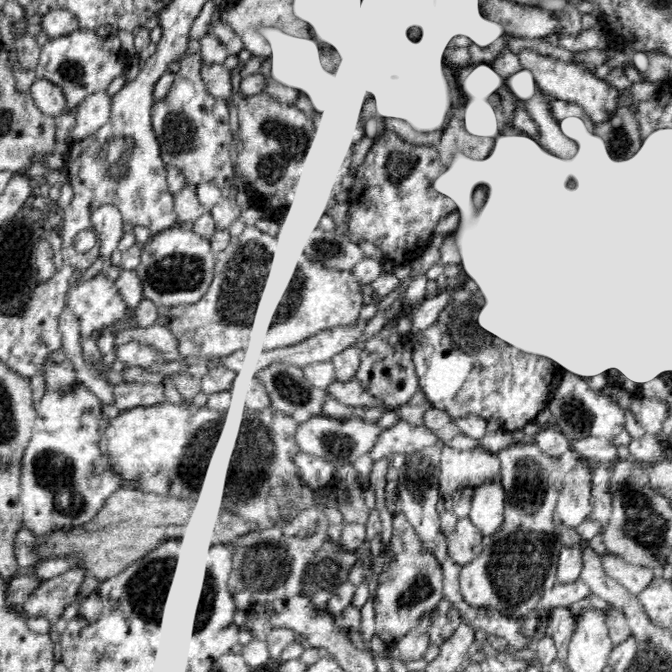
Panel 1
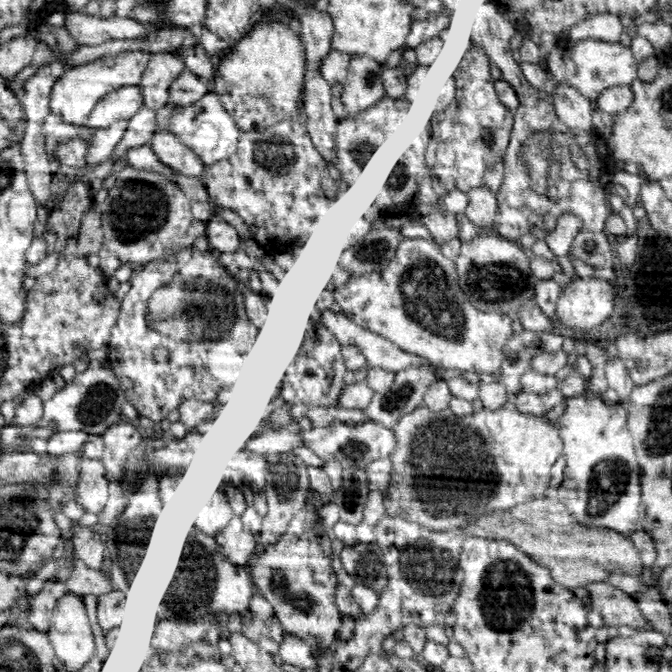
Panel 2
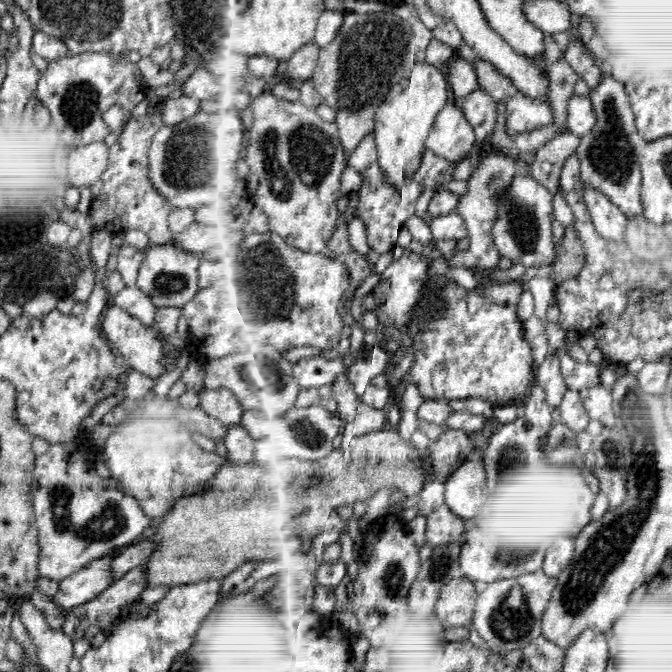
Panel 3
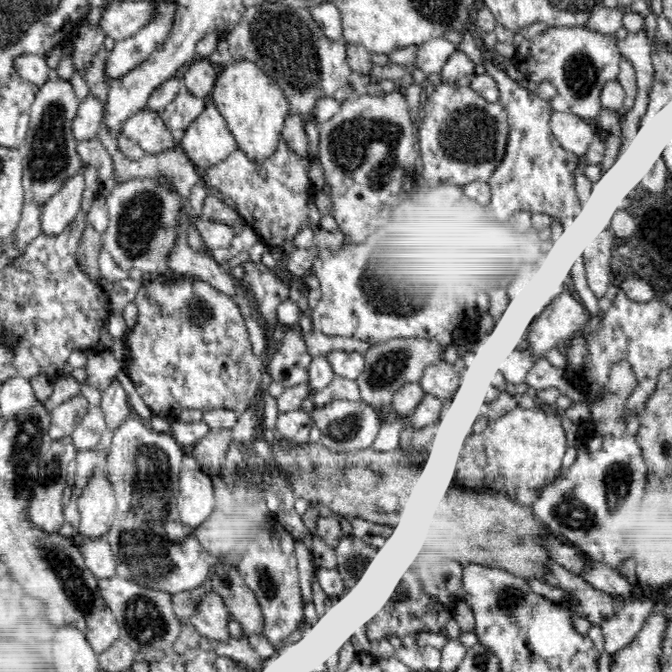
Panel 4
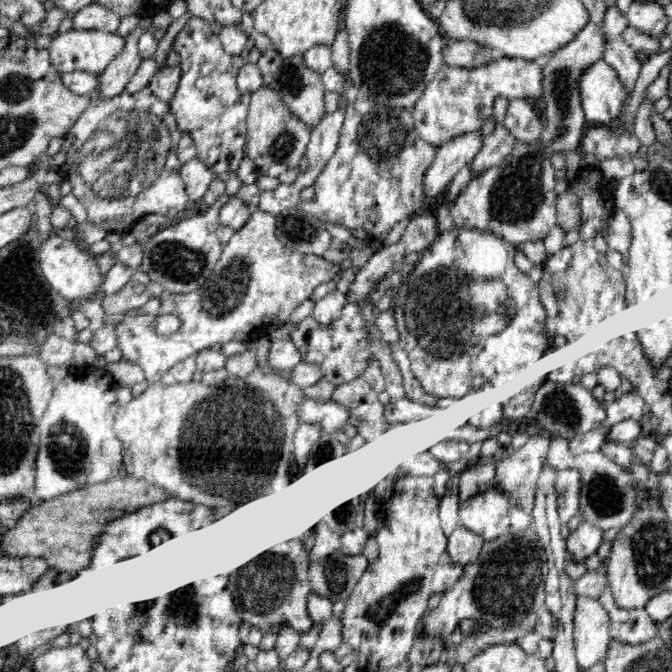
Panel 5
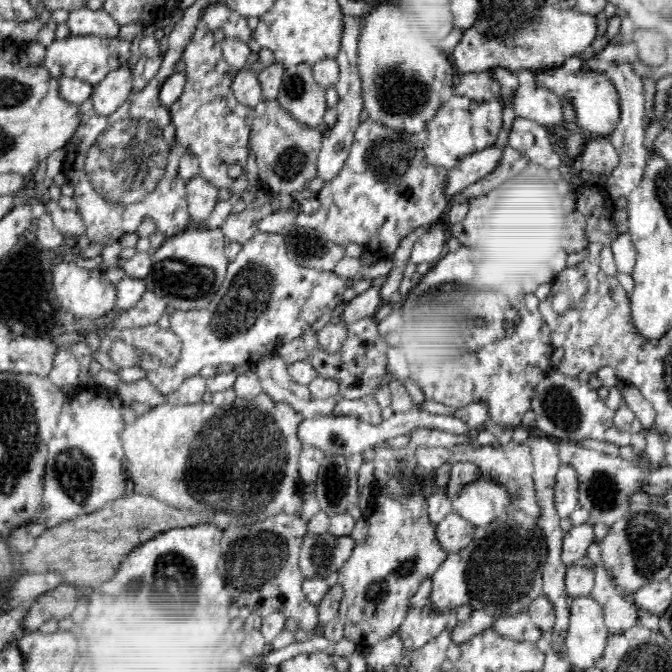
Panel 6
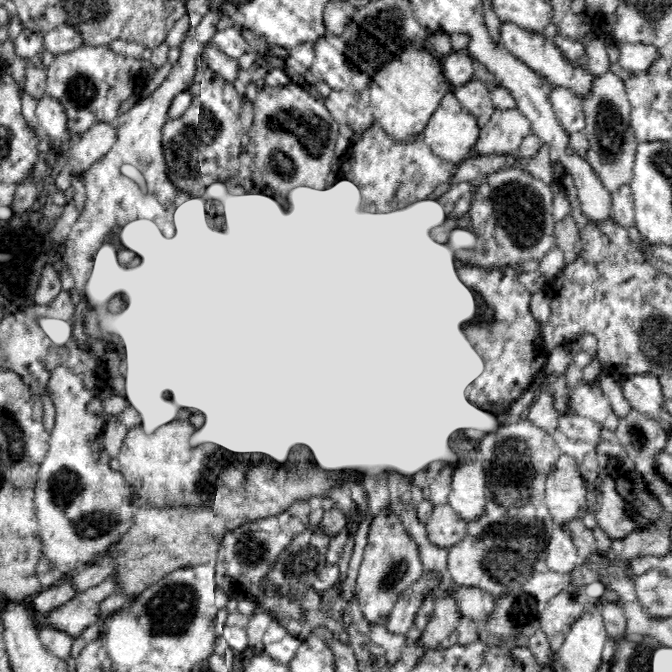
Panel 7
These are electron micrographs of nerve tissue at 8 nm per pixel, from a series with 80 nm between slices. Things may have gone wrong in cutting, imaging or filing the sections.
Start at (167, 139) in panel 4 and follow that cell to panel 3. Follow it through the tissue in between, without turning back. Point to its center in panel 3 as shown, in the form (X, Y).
(524, 115)

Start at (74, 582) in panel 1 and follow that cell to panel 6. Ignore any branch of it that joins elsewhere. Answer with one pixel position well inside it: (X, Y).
(58, 604)

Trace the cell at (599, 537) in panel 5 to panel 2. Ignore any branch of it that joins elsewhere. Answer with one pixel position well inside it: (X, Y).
(88, 546)

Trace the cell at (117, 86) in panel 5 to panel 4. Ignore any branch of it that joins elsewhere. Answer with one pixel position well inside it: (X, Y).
(574, 135)

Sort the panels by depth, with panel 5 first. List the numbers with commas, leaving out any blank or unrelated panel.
5, 6, 2, 1, 7, 4, 3

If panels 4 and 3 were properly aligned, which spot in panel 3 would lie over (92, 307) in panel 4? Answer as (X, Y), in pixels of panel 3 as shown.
(569, 299)

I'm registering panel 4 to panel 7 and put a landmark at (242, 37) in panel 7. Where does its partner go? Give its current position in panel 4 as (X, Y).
(423, 46)

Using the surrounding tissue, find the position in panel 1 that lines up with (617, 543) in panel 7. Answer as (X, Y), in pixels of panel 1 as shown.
(621, 557)

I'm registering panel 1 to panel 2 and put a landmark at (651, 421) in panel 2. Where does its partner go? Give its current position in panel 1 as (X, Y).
(16, 412)

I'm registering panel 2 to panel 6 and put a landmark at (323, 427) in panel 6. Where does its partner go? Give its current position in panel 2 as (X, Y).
(364, 435)

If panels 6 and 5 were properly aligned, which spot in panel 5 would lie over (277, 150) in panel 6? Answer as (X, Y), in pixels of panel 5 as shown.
(271, 136)

